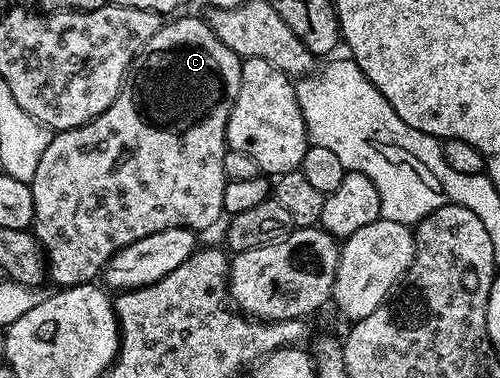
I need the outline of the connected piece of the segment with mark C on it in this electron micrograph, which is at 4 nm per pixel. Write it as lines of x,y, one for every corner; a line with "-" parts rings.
184,16
181,20
172,20
161,23
158,34
154,34
154,38
150,38
150,42
146,42
146,46
142,46
139,54
132,59
132,65
128,68
128,73
124,75
124,82
118,90
118,98
114,98
112,103
106,111
98,114
90,122
86,122
77,128
71,128
65,132
56,132
53,135
50,146
46,146
46,154
42,154
41,160
38,161
38,170
34,173
32,179
32,193
34,194
34,222
31,226
31,231
34,233
40,245
44,247
44,257
48,260
48,280
51,283
56,283
60,288
73,288
76,284
85,283
86,276
84,276
84,244
112,244
111,246
123,246
130,242
138,242
138,238
146,238
146,234
158,234
158,230
170,230
171,228
190,228
193,230
201,230
200,228
212,228
219,222
220,216
225,215
224,203
222,202
222,194
228,185
226,174
222,170
222,158
226,151
226,126
230,118
230,110
234,106
234,102
238,98
238,90
240,89
240,79
242,78
242,70
240,65
242,63
241,57
234,54
234,50
230,50
230,46
226,46
226,42
222,42
222,38
218,38
218,34
214,34
214,30
210,30
207,19
196,16

